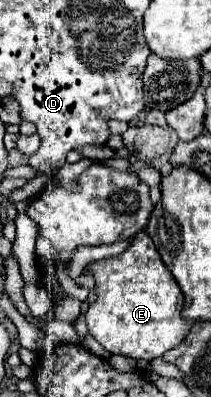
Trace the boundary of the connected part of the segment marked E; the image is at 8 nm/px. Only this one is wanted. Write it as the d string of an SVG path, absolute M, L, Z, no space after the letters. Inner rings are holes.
M134 238L132 244L120 256L90 262L84 272L92 274L94 282L96 282L96 300L90 304L90 308L86 312L88 332L110 354L126 354L136 360L152 362L154 358L162 356L164 352L176 348L182 342L182 338L186 338L192 322L186 322L182 318L182 306L184 306L182 290L180 290L178 282L174 280L174 276L170 274L170 270L166 268L166 264L162 262L160 254L156 252L152 238Z

